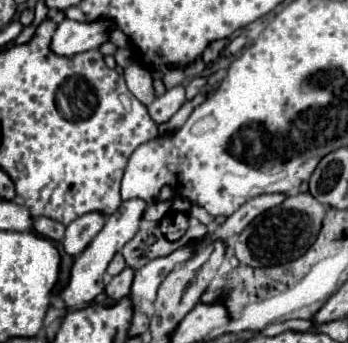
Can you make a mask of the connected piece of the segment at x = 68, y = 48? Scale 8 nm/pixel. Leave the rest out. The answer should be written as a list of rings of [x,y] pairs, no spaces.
[[[64,19],[52,39],[52,51],[64,57],[72,57],[76,53],[84,53],[90,49],[98,49],[102,43],[110,39],[108,31],[116,29],[112,19],[92,19],[92,21],[72,21]]]

